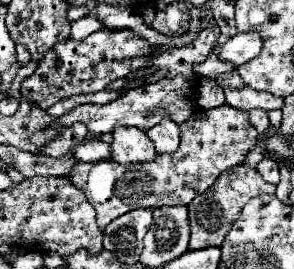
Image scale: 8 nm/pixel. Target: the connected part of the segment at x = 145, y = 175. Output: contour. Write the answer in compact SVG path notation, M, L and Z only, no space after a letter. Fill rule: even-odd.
M216 107L196 111L186 123L180 125L182 141L178 151L156 155L146 163L118 165L112 159L98 163L76 163L70 171L70 181L78 185L98 213L100 231L106 229L116 217L134 209L156 209L164 206L190 205L190 201L204 193L222 171L232 169L244 161L250 147L258 143L258 133L250 125L248 113L234 107ZM76 173L76 179L74 179Z

